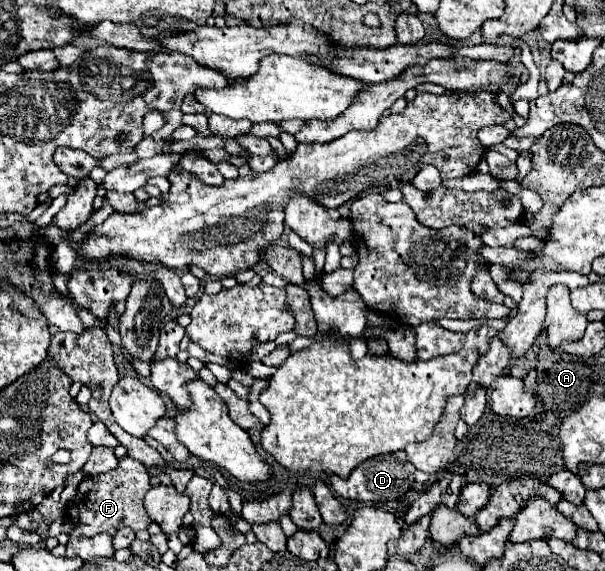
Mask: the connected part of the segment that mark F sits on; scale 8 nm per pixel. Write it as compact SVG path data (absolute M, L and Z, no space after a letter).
M132 457L118 459L118 467L100 473L94 477L84 477L76 489L76 495L72 503L66 507L66 515L72 523L72 537L94 537L96 533L108 533L112 537L112 531L118 531L122 527L130 527L132 531L148 529L150 517L146 517L142 499L150 489L148 483L148 471L140 461L134 461Z

